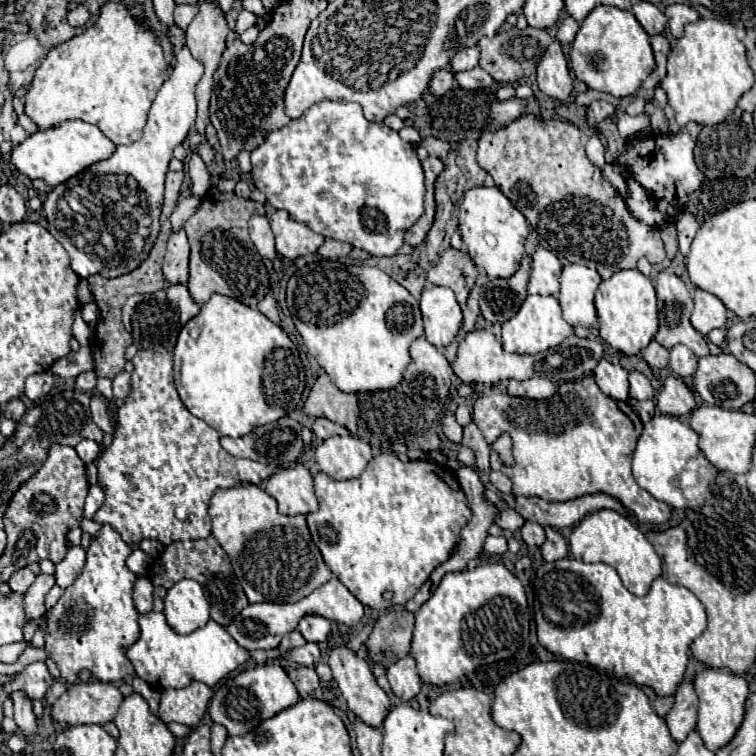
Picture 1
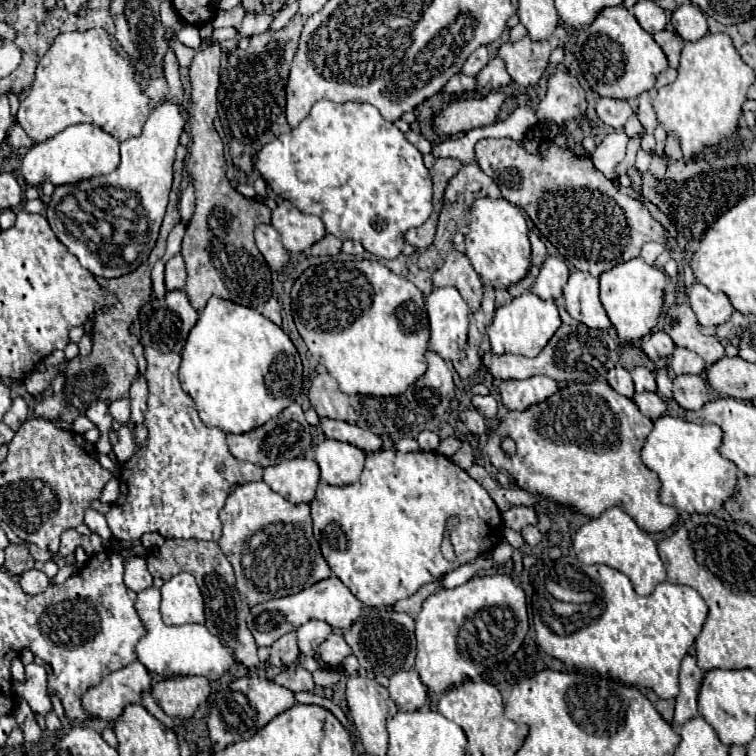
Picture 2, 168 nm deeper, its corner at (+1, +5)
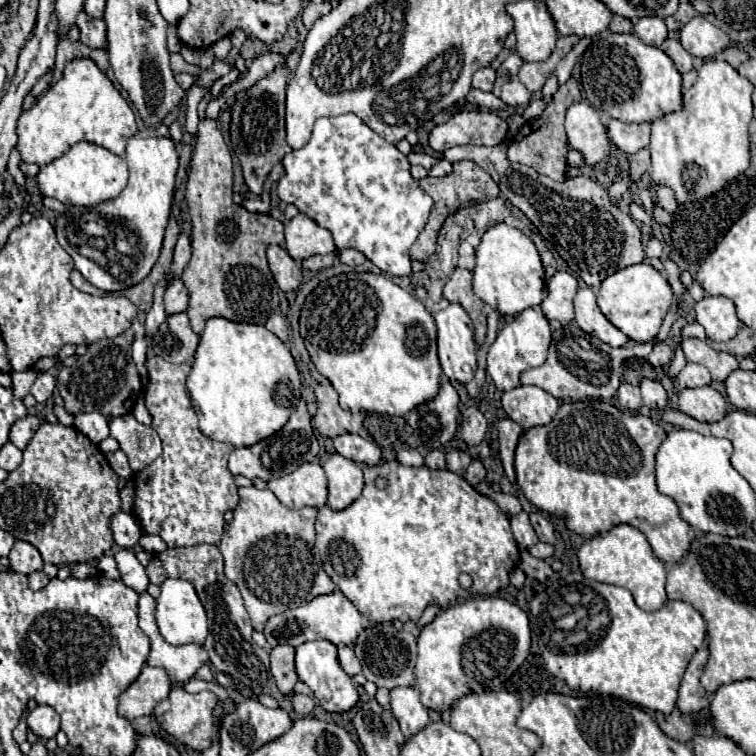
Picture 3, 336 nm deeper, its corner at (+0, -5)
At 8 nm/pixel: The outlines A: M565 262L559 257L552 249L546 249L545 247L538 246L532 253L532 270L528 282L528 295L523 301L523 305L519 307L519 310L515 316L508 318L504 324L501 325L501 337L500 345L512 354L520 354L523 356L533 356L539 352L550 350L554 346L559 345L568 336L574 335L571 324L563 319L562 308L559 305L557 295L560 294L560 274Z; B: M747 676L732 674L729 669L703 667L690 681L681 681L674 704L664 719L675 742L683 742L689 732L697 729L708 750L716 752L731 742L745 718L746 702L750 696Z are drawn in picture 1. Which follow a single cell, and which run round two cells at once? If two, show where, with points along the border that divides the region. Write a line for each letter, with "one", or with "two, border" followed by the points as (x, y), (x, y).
A: two, border (528, 295), (554, 294), (556, 296)
B: two, border (692, 682), (698, 706), (696, 728)

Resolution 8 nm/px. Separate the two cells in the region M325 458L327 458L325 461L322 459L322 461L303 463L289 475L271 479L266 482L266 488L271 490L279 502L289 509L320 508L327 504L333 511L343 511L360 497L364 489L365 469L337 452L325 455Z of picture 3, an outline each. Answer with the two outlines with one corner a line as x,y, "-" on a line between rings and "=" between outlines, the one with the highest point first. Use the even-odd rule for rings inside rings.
337,452
325,455
325,458
321,464
328,480
326,504
333,511
343,511
360,497
365,469
=
319,460
303,463
285,477
271,479
266,488
289,509
320,508
328,501
328,480

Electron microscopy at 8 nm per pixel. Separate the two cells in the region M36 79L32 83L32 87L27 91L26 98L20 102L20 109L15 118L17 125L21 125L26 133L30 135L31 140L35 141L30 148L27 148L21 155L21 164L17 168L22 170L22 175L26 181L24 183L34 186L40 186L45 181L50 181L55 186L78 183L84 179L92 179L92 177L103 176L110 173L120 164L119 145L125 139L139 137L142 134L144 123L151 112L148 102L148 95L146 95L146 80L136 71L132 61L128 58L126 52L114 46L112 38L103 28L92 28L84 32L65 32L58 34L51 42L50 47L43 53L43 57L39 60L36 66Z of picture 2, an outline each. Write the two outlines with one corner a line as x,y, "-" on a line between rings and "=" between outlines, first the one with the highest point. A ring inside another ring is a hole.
103,28
58,34
37,63
35,78
32,87
27,91
28,95
20,102
15,119
17,125
21,125
36,143
45,141
76,124
102,127
122,142
142,134
143,125
151,112
146,95
146,80
136,71
126,52
114,46
112,38
=
91,124
70,125
53,137
35,142
27,148
21,155
21,164
17,169
22,170
26,179
24,183
30,186
40,186
45,181
50,181
55,186
78,183
114,171
120,164
120,143
102,127

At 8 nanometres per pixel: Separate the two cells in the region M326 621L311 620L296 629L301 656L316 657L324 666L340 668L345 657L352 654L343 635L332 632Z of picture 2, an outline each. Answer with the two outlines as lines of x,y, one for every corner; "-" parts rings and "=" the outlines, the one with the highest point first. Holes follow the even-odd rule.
311,620
300,625
300,627
296,629
296,635
301,656
306,656
308,658
316,657
318,644
325,641
332,630
333,627
322,620
=
330,632
325,641
318,644
316,658
323,662
324,666
340,668
345,657
352,654
352,649
346,644
343,635

